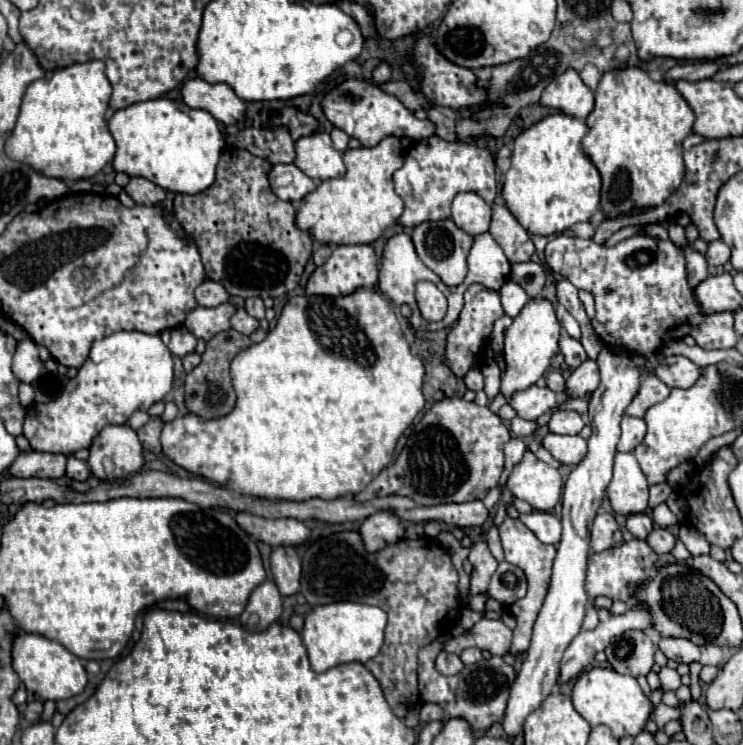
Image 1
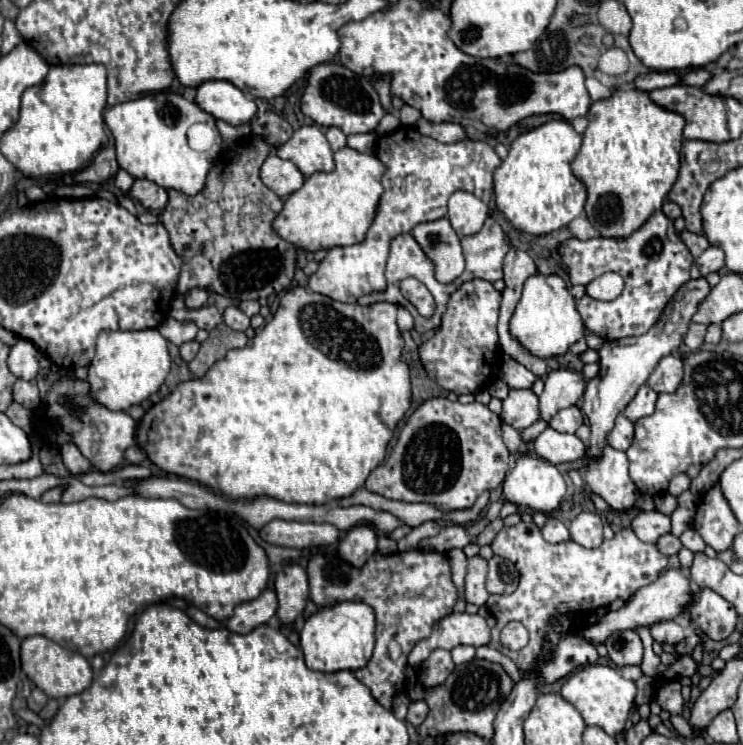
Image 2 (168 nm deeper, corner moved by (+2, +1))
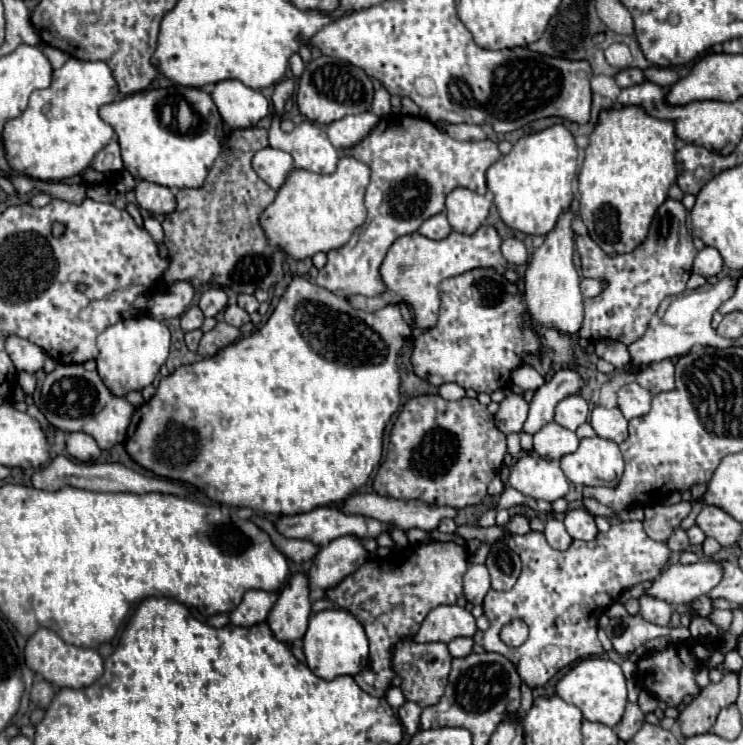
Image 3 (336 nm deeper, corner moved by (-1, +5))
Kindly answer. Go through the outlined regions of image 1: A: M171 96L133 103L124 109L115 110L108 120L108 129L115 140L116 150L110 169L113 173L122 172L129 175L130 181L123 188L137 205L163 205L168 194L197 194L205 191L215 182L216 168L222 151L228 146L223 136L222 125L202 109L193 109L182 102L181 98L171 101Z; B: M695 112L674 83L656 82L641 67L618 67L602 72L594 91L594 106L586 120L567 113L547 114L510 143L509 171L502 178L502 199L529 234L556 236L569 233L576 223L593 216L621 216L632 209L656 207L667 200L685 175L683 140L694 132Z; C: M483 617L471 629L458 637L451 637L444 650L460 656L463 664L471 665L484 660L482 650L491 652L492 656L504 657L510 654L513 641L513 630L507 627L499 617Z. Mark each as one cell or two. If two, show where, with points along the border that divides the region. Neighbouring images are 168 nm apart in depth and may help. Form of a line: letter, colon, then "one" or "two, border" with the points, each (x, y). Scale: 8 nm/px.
A: two, border (129, 177), (136, 175), (144, 176), (158, 184), (167, 194)
B: two, border (586, 120), (588, 130), (581, 139), (581, 145), (600, 174), (601, 212)
C: two, border (482, 649), (477, 646), (470, 646), (460, 656)

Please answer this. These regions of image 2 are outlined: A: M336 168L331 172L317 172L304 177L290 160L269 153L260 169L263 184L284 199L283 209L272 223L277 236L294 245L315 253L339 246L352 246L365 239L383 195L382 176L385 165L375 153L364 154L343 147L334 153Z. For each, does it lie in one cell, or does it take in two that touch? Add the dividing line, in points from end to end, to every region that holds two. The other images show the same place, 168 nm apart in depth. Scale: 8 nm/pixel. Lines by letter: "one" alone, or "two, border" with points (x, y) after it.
A: two, border (305, 177), (302, 184), (284, 199)

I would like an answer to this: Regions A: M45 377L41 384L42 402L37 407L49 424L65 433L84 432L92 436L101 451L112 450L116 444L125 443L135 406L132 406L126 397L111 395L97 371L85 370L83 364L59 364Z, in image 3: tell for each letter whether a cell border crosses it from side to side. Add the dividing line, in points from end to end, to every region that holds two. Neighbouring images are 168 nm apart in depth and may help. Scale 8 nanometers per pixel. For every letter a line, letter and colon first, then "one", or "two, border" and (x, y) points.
A: one

